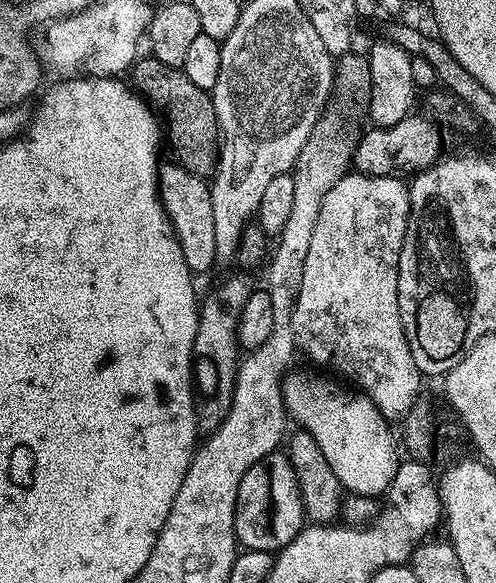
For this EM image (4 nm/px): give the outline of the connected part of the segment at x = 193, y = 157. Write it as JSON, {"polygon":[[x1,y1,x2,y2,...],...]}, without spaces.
{"polygon":[[151,55,139,59,133,65,133,72,133,87,164,121,164,140,165,143,166,140,170,143,170,148,174,151,173,159,192,174,209,177,218,162,220,143,213,95,194,85,181,68,164,66,164,62]]}

